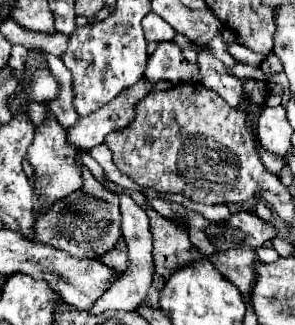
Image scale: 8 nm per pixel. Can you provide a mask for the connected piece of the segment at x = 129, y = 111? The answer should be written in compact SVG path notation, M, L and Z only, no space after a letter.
M140 78L134 86L126 88L122 94L118 94L118 98L114 98L100 110L86 118L80 118L74 128L68 128L70 144L80 146L82 150L88 152L94 146L102 144L110 132L126 128L136 116L138 102L146 98L152 92L152 88L154 88L152 82Z

